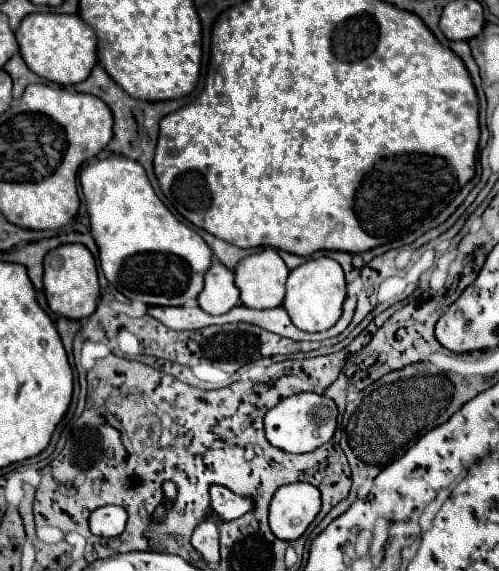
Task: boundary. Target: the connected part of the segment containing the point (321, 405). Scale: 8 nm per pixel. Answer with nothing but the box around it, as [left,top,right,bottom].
[263,392,337,454]

